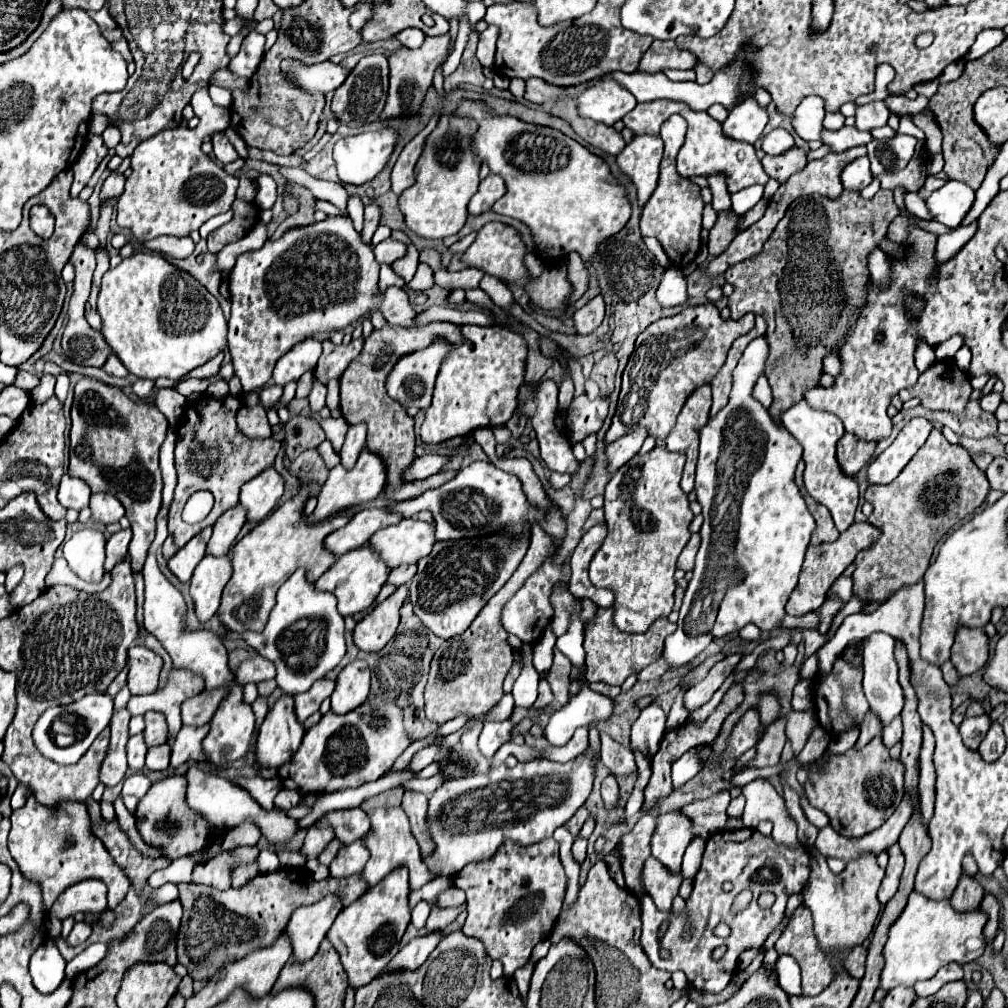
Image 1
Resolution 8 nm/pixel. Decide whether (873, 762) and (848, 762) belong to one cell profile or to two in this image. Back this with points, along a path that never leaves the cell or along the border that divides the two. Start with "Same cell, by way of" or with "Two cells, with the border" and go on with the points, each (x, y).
Same cell, by way of (860, 770)

